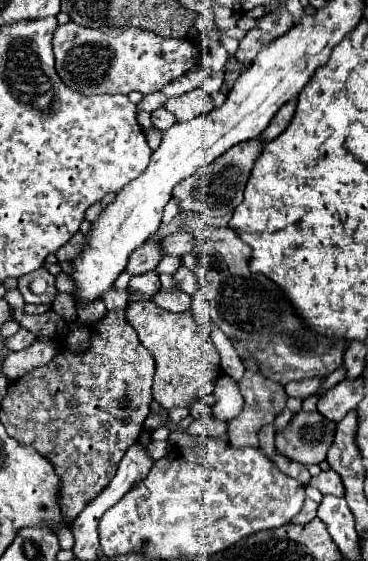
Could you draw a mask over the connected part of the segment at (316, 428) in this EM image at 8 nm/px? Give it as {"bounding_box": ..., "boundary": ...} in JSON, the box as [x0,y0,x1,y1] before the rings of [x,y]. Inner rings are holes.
{"bounding_box":[275,412,337,464],"boundary":[[[315,412],[293,414],[289,426],[275,434],[275,446],[291,460],[303,464],[321,464],[327,458],[327,450],[335,438],[337,422],[323,418]]]}

